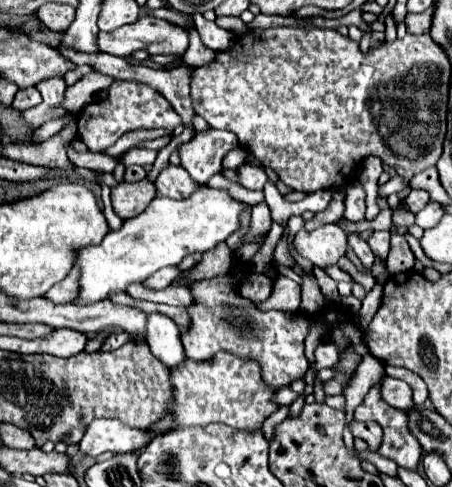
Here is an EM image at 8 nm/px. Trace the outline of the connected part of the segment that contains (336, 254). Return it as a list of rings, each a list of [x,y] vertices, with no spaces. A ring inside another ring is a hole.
[[[331,223],[317,227],[313,231],[301,229],[293,237],[293,247],[301,257],[325,269],[329,265],[335,265],[337,259],[345,255],[347,239],[345,239],[345,231],[337,223]]]

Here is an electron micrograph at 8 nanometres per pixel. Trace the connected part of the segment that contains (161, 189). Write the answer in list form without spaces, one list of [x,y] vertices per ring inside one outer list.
[[[169,165],[159,173],[155,179],[157,197],[171,197],[171,199],[187,199],[191,193],[195,193],[201,185],[195,183],[183,167]]]

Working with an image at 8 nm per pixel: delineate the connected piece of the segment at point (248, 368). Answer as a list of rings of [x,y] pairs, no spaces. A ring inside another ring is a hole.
[[[219,355],[211,363],[195,363],[185,359],[183,365],[171,371],[171,383],[175,387],[175,405],[171,413],[177,417],[177,425],[207,425],[207,423],[225,423],[235,429],[259,429],[263,421],[277,409],[273,403],[273,393],[259,383],[259,365],[243,359],[235,359],[235,355]]]

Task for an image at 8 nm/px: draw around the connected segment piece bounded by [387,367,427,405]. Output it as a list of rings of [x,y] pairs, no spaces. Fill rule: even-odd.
[[[387,367],[387,375],[393,375],[393,377],[405,381],[413,389],[413,403],[415,405],[423,405],[425,403],[425,399],[427,399],[427,385],[425,385],[425,381],[417,373],[413,373],[409,369],[391,369],[391,367]]]

